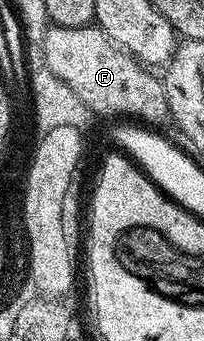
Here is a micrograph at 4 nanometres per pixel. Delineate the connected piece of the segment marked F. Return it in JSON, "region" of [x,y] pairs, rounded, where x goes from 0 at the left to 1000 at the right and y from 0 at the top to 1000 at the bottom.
{"region":[[[446,73],[250,91],[230,117],[230,173],[245,173],[265,208],[377,255],[373,273],[436,299],[466,340],[632,343],[755,378],[789,375],[789,361],[838,358],[799,235],[740,199],[681,185],[637,152],[549,123],[495,79]]]}

